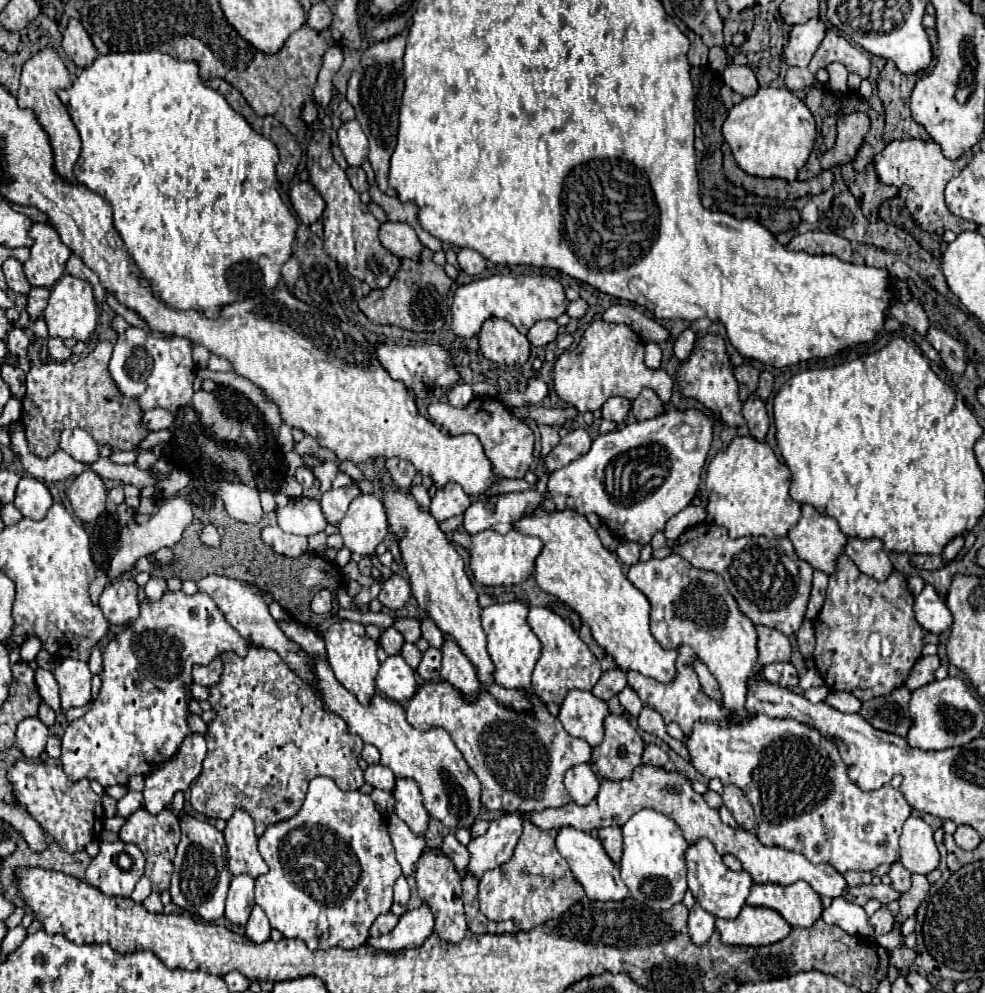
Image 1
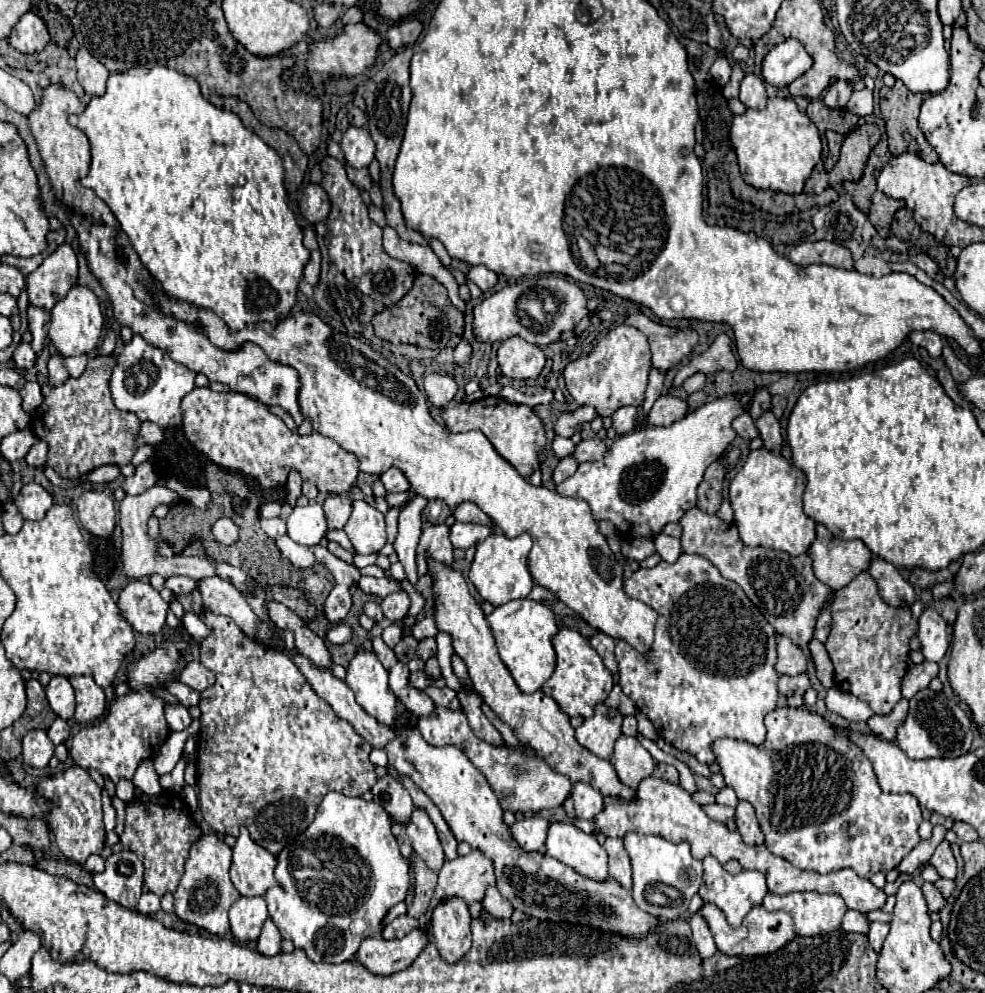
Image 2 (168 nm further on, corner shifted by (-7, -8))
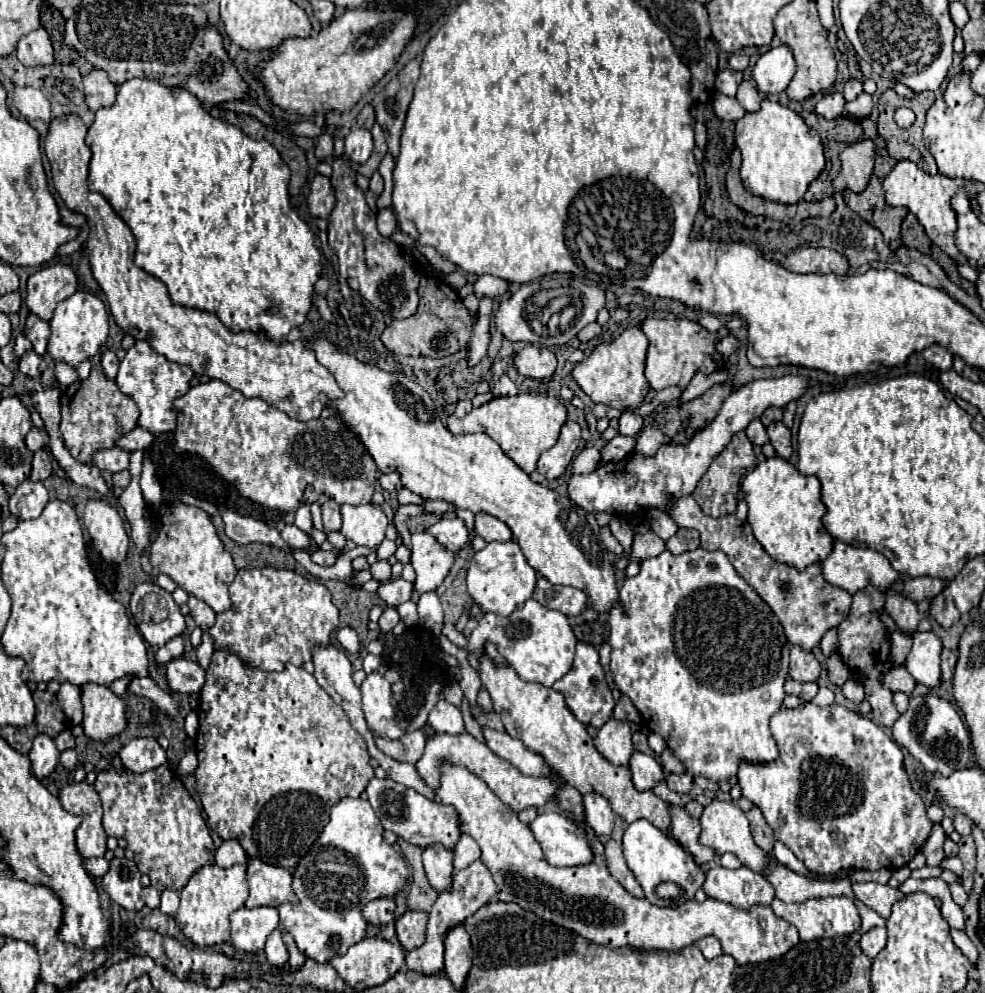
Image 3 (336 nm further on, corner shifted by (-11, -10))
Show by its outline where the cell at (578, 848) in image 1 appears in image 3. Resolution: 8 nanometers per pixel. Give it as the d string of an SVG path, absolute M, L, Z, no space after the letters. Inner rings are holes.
M540 813L530 825L530 831L534 833L536 841L540 843L542 851L544 851L544 859L554 865L554 867L570 867L570 865L584 865L590 863L594 859L588 839L584 835L584 831L566 815L562 813Z

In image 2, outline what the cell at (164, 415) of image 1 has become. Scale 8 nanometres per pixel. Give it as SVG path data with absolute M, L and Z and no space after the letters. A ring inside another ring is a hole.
M142 423L142 429L138 433L138 445L158 445L164 437L164 429L156 423Z

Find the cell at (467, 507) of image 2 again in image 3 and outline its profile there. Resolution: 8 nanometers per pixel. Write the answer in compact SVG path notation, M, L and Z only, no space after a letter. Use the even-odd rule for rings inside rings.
M478 513L476 515L476 529L474 529L476 535L484 537L486 541L510 541L514 539L510 527L506 523L502 523L500 519L492 517L492 515L486 515L486 513Z

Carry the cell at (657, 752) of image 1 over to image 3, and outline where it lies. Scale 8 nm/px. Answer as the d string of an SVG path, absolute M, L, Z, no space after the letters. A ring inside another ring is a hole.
M682 773L682 775L668 775L666 779L668 787L676 793L690 793L690 789L694 787L694 777L688 775L688 773Z

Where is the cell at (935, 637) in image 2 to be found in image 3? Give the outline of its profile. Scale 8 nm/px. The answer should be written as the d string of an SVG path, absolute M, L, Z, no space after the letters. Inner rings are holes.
M930 631L930 633L916 633L912 641L914 645L906 657L904 667L914 677L916 683L926 685L930 689L940 687L942 685L942 673L940 673L942 643L940 639Z

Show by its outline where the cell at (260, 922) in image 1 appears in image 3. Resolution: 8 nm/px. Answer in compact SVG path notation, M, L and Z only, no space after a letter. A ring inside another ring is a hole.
M280 929L270 933L264 953L266 953L266 959L272 967L284 967L288 963L288 949L280 937Z

